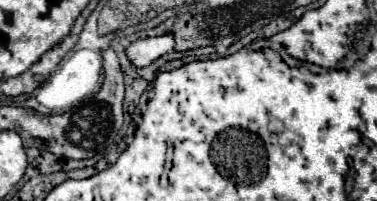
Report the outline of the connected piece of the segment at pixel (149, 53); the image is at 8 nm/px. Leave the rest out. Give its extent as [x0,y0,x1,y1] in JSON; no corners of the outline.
[126,34,174,68]

